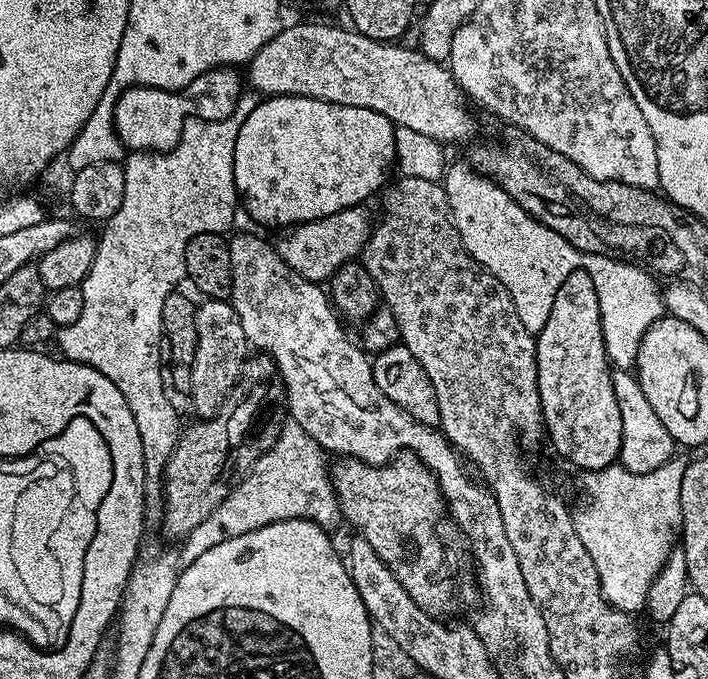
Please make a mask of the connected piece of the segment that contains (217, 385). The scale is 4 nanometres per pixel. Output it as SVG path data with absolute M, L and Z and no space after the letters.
M208 298L203 303L196 309L196 349L187 395L192 399L192 408L198 414L196 416L207 418L225 407L229 399L228 391L235 386L244 368L244 355L250 352L250 345L246 334L242 334L242 322L238 314L234 314L228 300Z

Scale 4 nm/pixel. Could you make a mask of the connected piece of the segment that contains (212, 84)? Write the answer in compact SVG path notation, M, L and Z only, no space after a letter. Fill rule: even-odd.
M232 66L204 71L178 91L156 87L132 87L124 91L115 106L115 128L129 151L168 151L178 142L188 119L224 121L232 116L244 90L244 80Z

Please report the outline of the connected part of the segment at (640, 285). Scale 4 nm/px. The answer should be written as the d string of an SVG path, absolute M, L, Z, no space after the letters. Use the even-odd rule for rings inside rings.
M456 164L453 168L451 165L442 181L452 224L462 238L465 251L477 260L484 271L506 286L514 302L514 310L518 310L518 318L522 318L522 326L534 334L540 333L542 326L546 326L546 318L550 318L550 310L562 282L566 282L574 269L585 268L598 294L602 338L609 361L617 369L631 369L636 362L642 334L655 320L665 315L662 294L658 288L656 290L656 284L651 280L653 277L643 267L627 259L578 251L566 242L566 238L562 238L562 234L526 214L526 210L522 210L522 206L518 206L506 190L464 164Z

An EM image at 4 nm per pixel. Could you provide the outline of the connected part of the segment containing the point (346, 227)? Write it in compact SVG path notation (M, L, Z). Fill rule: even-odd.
M363 207L343 208L341 212L330 214L321 220L311 220L309 224L289 227L280 241L275 241L277 255L281 257L302 278L317 282L328 282L335 271L348 261L355 261L363 253L364 244L370 235L368 216Z

